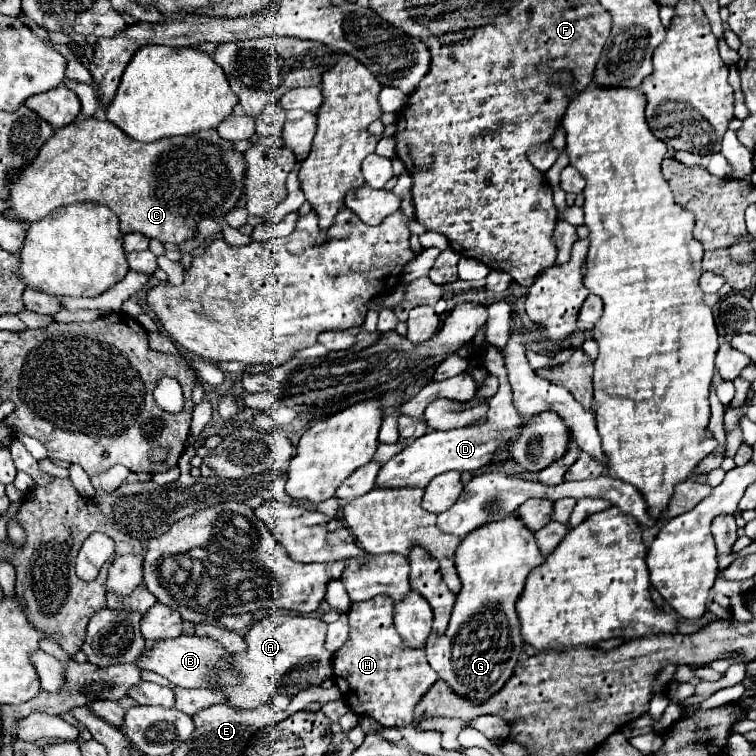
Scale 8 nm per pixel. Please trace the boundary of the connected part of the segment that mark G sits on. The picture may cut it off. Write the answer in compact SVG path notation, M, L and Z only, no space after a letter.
M515 516L481 526L459 544L455 566L463 588L457 594L449 628L443 636L431 634L425 646L431 668L455 694L465 698L469 696L471 700L483 704L511 678L525 644L519 632L515 600L523 592L529 572L541 562L543 556L535 544L533 532L529 532Z

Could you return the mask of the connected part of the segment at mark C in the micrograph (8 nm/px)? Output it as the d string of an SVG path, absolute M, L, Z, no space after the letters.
M77 118L73 124L57 128L53 136L39 148L37 158L13 174L9 182L7 216L21 222L37 222L55 208L75 202L97 202L117 214L123 234L139 232L147 238L157 238L163 244L181 244L195 236L199 220L221 218L235 208L243 194L243 172L245 156L233 148L233 142L223 140L217 130L203 130L191 136L173 136L143 144L123 134L109 120Z

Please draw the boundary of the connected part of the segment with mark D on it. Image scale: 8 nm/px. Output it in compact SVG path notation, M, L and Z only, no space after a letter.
M495 346L485 348L485 358L483 358L485 368L499 378L499 392L489 400L489 410L485 414L485 420L475 422L473 426L463 426L447 432L427 432L425 436L417 438L413 444L403 448L399 454L395 454L387 464L381 466L381 472L377 476L377 486L389 486L389 488L405 488L405 486L419 486L425 488L433 476L439 476L443 472L451 470L477 470L483 466L495 464L495 452L503 448L503 444L511 446L517 438L519 432L525 428L527 418L523 418L511 400L511 384L507 380L507 370L501 352Z

